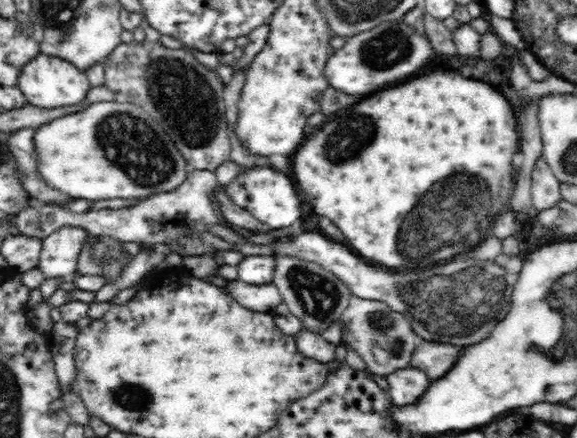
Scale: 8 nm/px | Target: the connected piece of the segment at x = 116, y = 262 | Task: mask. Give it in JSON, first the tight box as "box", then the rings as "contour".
{"box":[73,231,131,282],"contour":[[[87,231],[87,244],[83,250],[79,250],[77,266],[73,274],[99,275],[105,282],[113,282],[121,270],[127,270],[127,263],[131,262],[131,256],[123,248],[125,242],[114,238],[97,238]]]}

